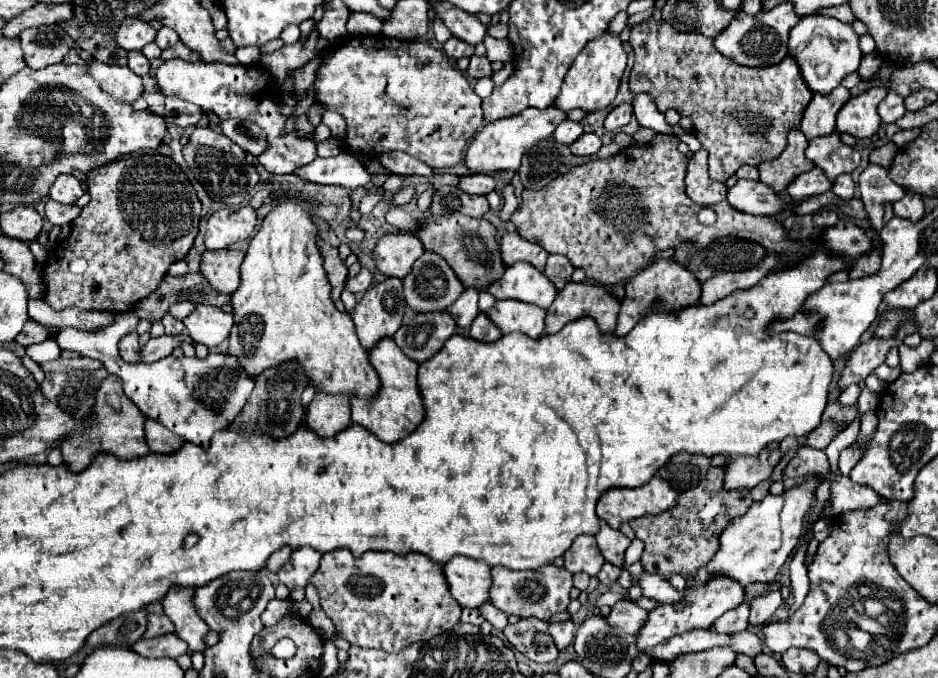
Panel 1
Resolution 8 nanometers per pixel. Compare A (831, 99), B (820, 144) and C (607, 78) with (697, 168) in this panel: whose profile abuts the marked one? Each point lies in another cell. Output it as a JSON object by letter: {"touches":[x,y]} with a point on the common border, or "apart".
{"A":"apart","B":"apart","C":"apart"}

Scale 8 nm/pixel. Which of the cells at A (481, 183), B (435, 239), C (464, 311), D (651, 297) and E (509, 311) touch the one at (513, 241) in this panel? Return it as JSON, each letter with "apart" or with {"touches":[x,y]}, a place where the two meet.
{"A":"apart","B":{"touches":[501,255]},"C":"apart","D":"apart","E":"apart"}

